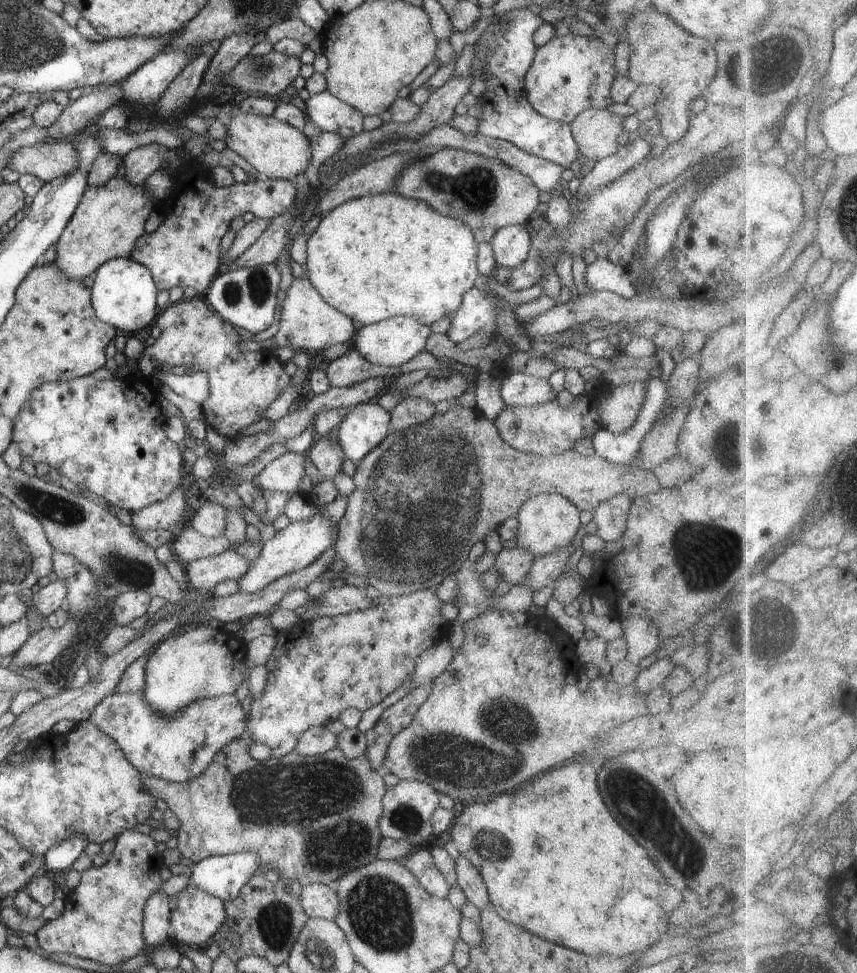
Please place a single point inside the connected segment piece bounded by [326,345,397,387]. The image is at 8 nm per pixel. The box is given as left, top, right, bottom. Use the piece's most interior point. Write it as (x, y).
(352, 368)

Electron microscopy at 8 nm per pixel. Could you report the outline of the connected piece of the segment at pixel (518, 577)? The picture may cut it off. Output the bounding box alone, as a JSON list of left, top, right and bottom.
[495,548,535,585]

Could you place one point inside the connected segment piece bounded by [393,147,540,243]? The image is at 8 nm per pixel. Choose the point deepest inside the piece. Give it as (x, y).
(485, 193)

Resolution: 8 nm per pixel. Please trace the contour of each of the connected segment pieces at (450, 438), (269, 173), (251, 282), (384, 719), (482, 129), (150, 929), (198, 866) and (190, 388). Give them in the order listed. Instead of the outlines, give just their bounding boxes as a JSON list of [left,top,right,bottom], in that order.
[[333,407,661,596],[226,113,311,182],[202,263,280,334],[365,681,434,770],[475,7,579,169],[143,887,171,948],[188,851,260,900],[150,366,209,404]]

